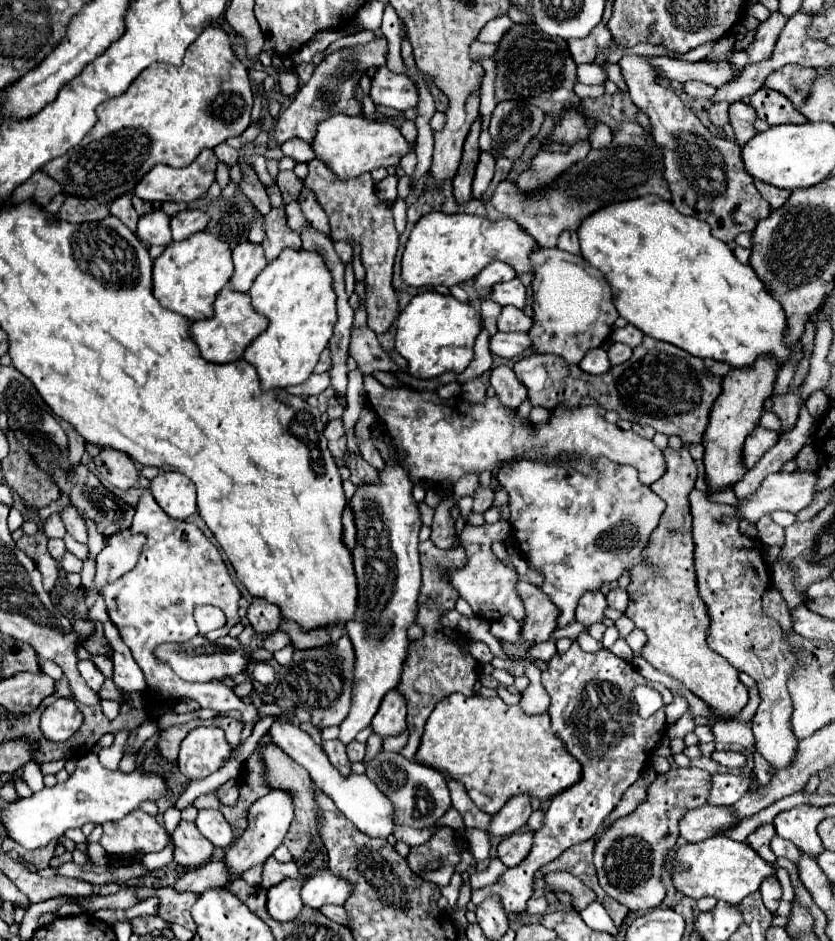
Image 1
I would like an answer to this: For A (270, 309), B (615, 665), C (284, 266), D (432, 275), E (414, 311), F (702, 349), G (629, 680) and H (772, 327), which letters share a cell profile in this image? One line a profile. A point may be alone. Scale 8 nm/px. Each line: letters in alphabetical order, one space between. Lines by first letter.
A C
B G
D
E
F H

